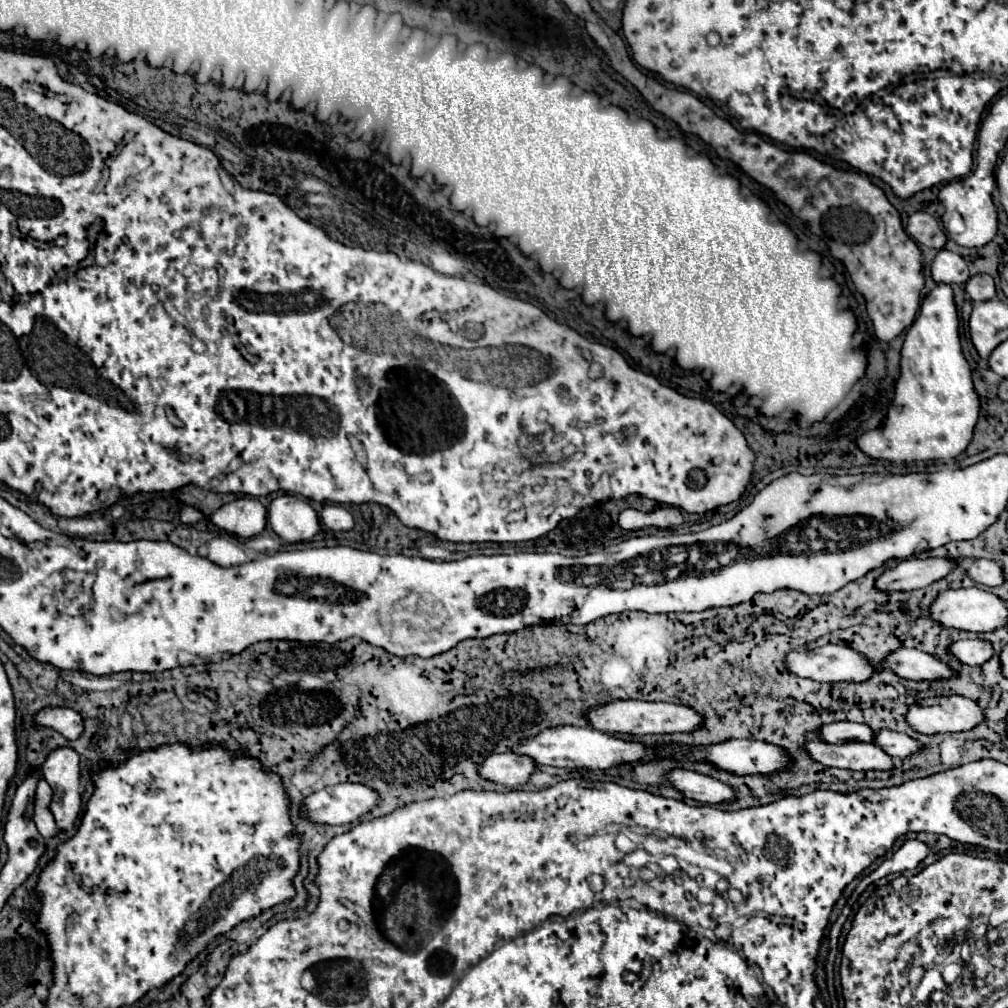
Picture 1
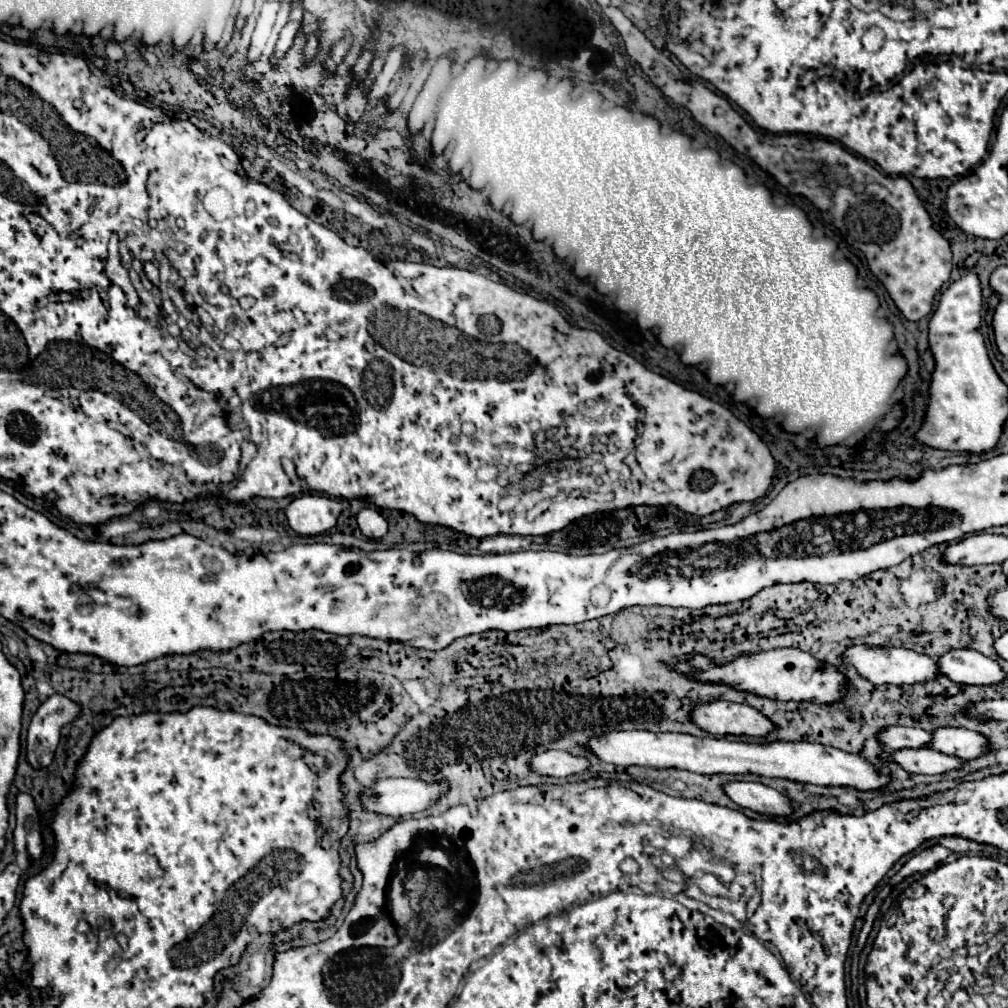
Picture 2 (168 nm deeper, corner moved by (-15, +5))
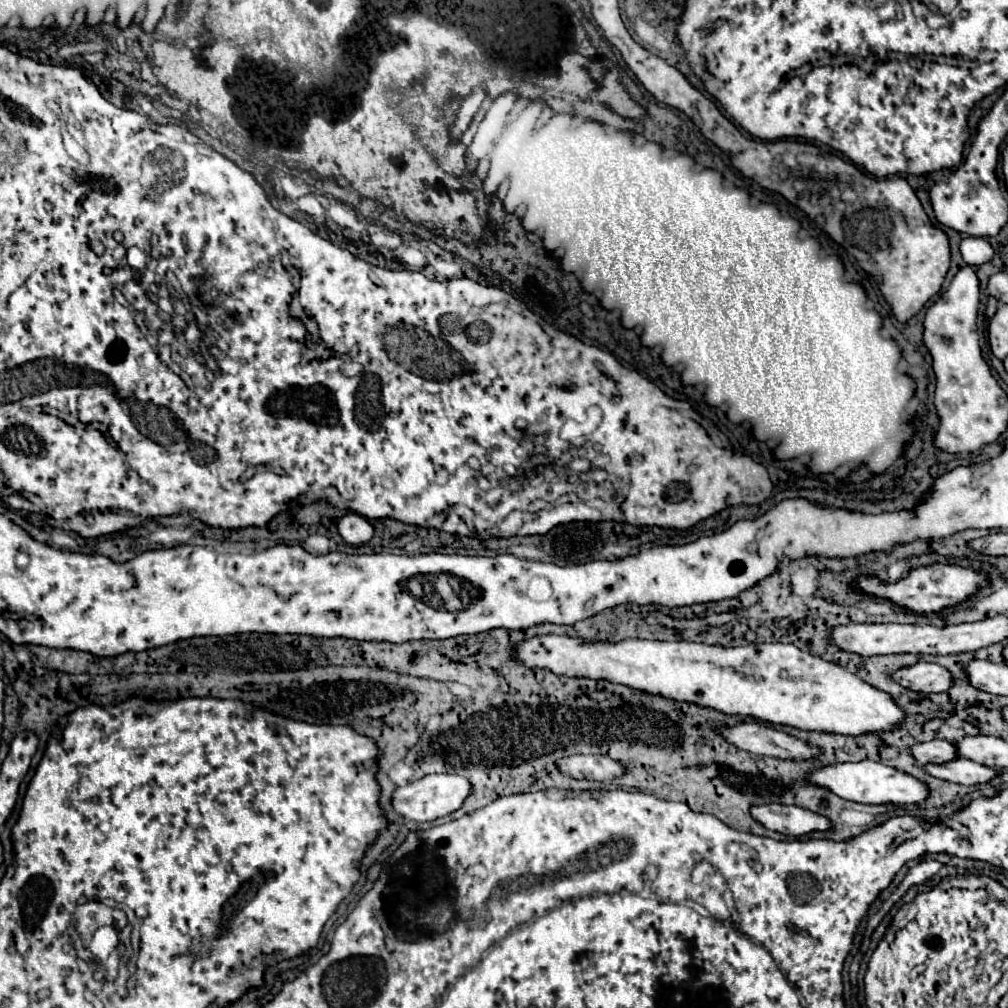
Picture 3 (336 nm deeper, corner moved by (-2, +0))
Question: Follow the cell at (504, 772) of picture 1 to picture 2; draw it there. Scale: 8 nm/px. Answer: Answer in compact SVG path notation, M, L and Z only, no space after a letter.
M547 750L543 754L533 756L531 768L541 776L563 778L585 772L589 768L589 760L585 756L573 756L563 750Z

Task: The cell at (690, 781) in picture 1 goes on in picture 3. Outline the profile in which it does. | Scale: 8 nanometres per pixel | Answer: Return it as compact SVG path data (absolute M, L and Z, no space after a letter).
M782 803L750 805L750 815L756 821L760 821L766 829L784 835L806 835L812 831L830 829L830 821L826 817L794 805L782 805Z

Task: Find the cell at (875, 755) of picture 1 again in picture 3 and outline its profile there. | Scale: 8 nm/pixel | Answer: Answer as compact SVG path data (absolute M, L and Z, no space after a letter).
M954 759L954 761L946 761L942 765L926 763L922 769L926 773L930 773L932 777L946 779L946 781L952 781L958 785L982 785L982 783L988 783L998 773L986 765L978 765L968 759Z

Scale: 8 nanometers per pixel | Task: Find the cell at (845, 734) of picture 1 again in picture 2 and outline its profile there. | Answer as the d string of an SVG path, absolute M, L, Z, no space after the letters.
M891 726L879 734L879 740L889 746L891 750L903 750L903 748L927 748L931 746L933 732L927 732L923 728L903 728L903 726Z

